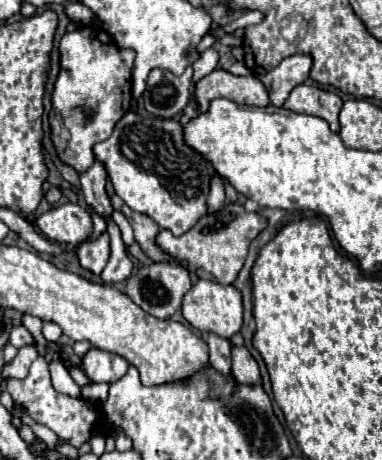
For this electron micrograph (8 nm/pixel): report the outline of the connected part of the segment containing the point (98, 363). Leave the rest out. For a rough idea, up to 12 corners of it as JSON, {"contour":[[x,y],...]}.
{"contour":[[90,347],[80,367],[92,383],[114,383],[128,371],[116,353]]}

